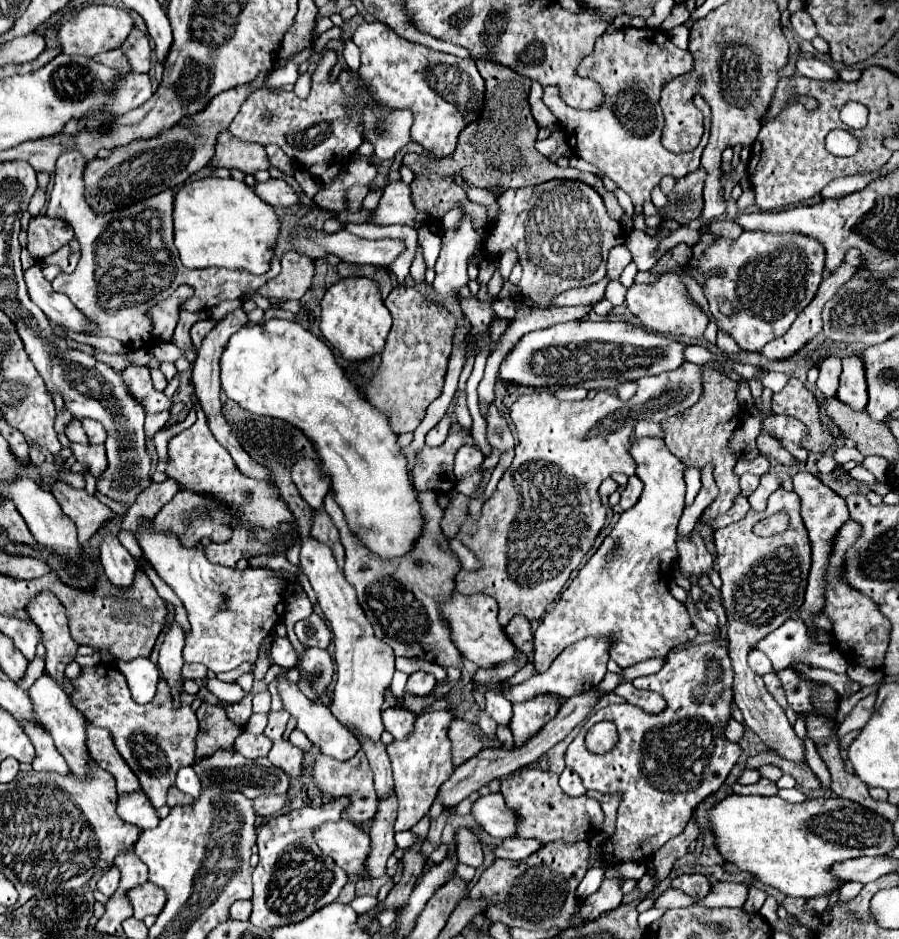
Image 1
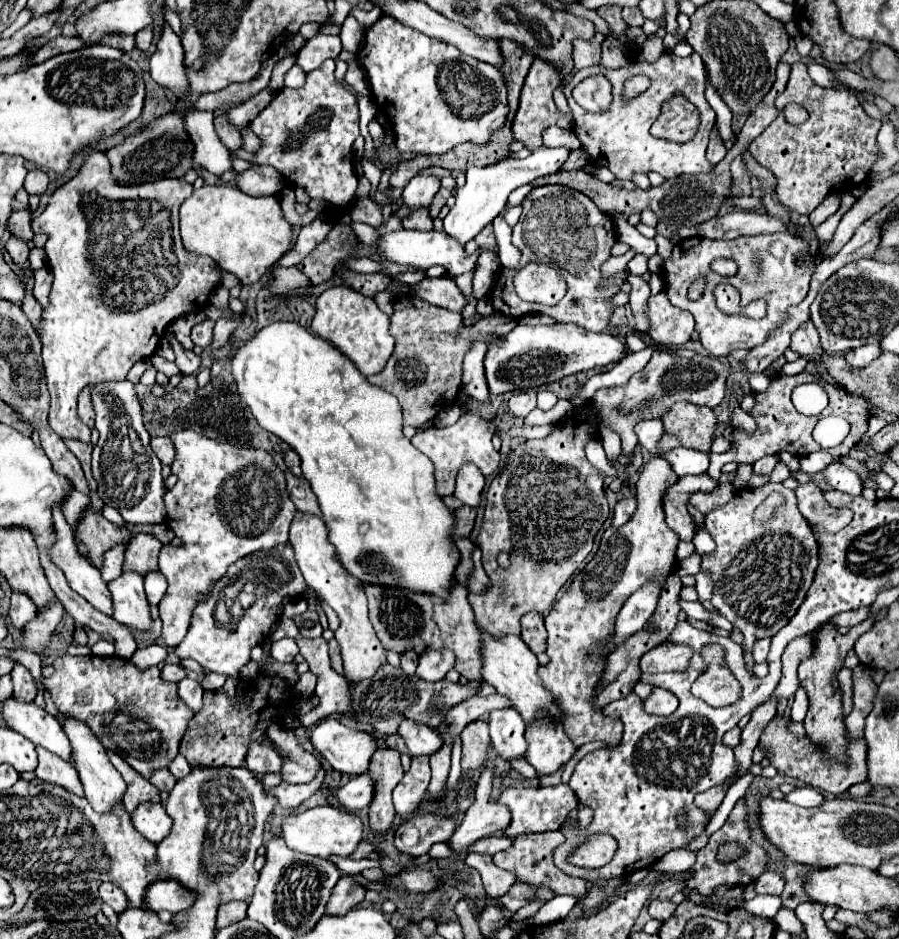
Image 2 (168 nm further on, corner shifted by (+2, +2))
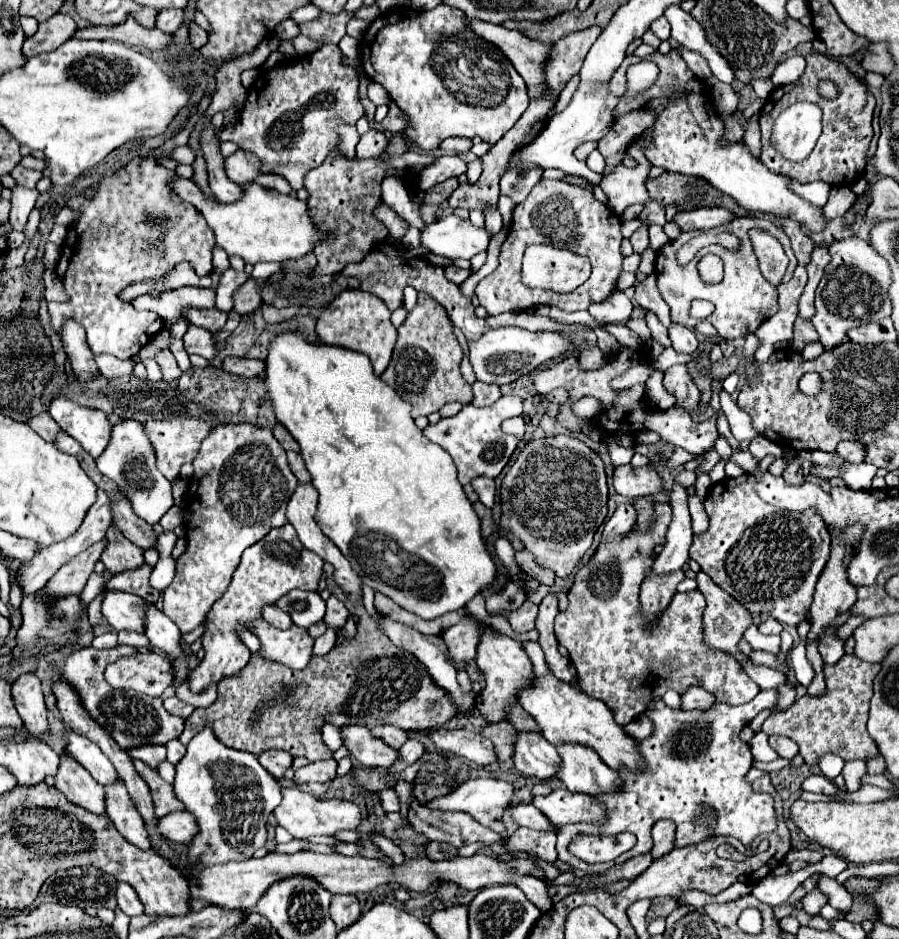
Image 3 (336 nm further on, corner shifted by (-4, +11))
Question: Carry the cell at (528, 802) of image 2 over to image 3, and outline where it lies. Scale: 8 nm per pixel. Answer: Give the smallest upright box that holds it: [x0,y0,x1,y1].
[533,788,607,826]

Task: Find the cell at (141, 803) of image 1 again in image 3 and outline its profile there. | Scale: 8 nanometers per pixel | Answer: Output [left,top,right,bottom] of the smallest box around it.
[159,810,199,844]

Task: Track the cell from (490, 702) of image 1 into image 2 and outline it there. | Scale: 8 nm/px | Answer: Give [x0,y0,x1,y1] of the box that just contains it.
[489,709,527,761]

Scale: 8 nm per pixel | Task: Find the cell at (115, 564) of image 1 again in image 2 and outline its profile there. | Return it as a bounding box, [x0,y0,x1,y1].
[109,571,151,631]

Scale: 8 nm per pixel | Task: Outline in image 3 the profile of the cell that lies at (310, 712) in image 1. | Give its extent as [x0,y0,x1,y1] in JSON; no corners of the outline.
[343,726,399,768]

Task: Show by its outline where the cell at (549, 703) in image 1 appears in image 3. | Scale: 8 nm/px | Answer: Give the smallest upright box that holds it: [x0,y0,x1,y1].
[557,744,623,796]

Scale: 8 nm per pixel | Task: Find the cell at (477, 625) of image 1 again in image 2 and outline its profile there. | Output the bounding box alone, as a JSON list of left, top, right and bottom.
[481,629,559,723]

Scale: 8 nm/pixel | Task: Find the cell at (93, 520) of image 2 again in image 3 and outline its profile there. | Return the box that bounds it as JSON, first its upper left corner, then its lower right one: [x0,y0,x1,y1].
[101,526,143,574]

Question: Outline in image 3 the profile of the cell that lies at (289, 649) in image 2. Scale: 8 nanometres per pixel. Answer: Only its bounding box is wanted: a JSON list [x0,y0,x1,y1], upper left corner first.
[249,620,313,670]

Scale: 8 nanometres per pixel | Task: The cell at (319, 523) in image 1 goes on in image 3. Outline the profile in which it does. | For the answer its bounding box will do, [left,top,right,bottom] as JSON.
[287,452,311,482]

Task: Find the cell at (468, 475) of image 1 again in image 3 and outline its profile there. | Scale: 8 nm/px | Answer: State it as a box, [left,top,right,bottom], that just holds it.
[473,476,495,508]

